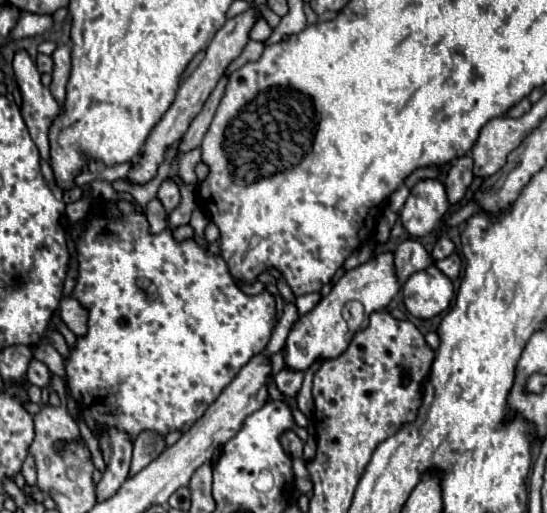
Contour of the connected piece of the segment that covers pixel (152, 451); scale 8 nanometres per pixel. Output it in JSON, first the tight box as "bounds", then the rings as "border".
{"bounds":[129,431,165,477],"border":[[[143,431],[137,435],[133,443],[133,463],[129,477],[137,475],[145,465],[149,465],[153,459],[157,459],[165,449],[165,435],[155,431]]]}

